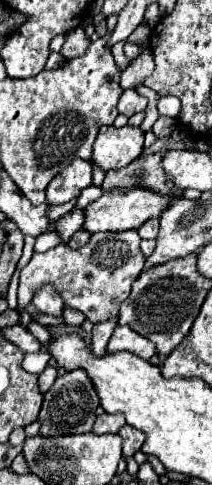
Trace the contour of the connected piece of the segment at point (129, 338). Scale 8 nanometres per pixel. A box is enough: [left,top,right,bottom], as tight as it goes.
[107,325,157,361]

